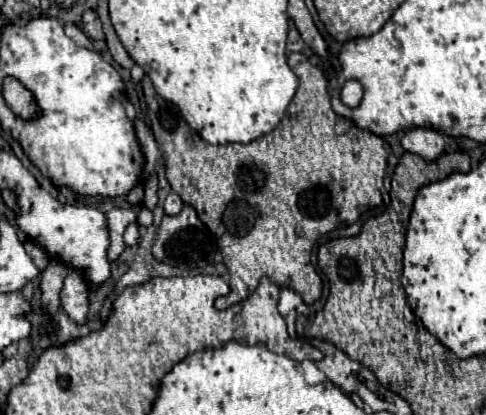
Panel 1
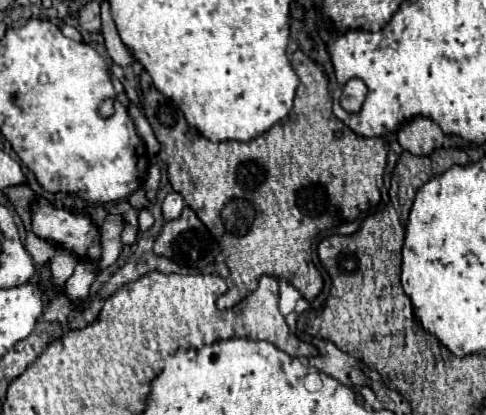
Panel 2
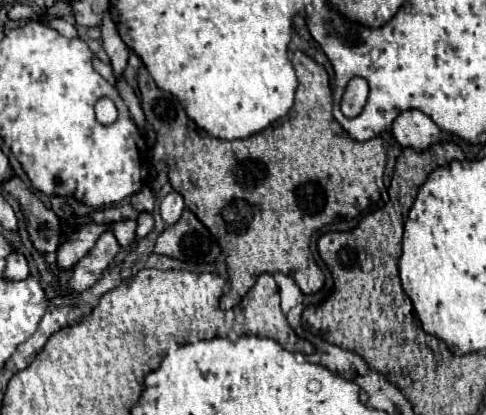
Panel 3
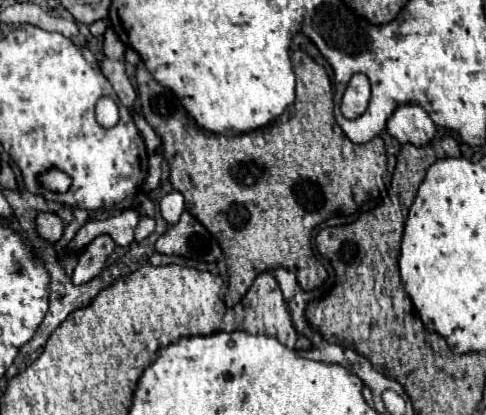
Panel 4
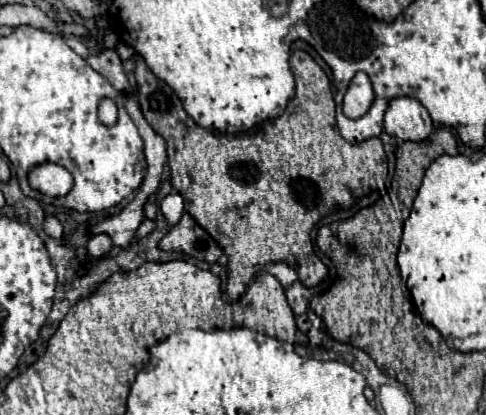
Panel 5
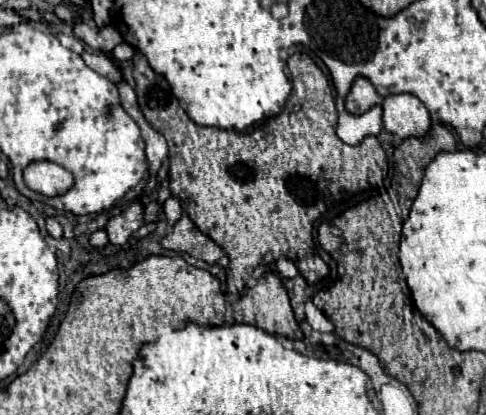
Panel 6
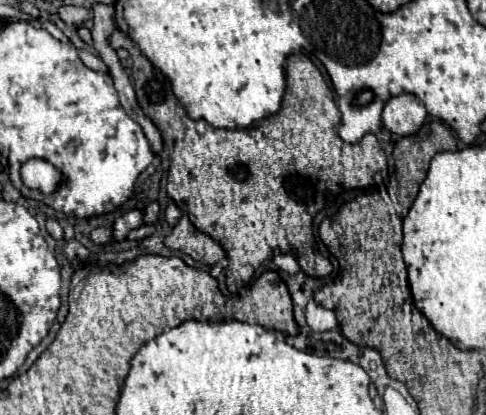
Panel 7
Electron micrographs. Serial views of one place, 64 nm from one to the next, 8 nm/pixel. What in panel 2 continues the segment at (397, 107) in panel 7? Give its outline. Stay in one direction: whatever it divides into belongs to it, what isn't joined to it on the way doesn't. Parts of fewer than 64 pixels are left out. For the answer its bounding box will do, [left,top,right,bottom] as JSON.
[398,118,444,156]

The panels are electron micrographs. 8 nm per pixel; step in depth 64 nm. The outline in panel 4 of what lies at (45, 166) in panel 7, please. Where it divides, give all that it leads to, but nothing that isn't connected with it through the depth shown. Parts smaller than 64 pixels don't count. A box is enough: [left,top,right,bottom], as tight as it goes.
[38,168,72,193]

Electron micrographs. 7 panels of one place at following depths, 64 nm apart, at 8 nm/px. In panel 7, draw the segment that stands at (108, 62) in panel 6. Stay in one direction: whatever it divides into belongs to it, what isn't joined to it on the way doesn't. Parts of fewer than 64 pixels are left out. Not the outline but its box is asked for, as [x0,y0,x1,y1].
[80,50,108,72]

